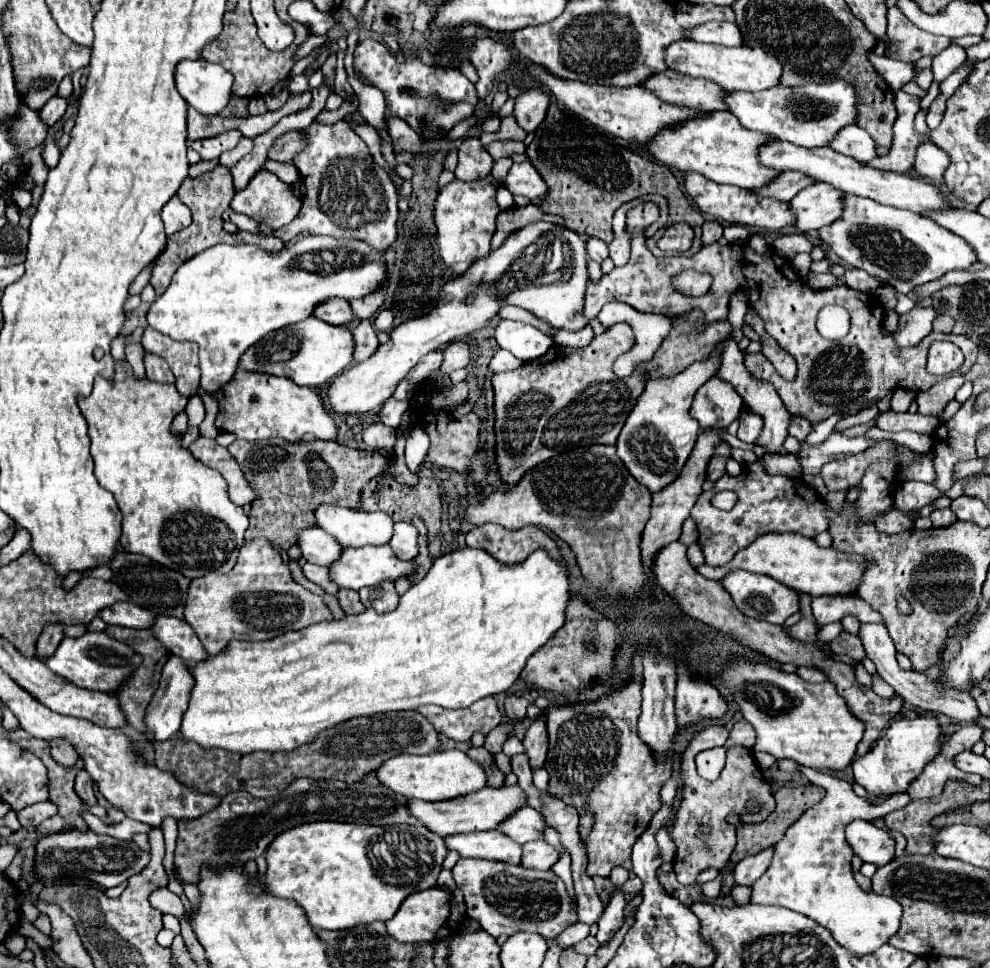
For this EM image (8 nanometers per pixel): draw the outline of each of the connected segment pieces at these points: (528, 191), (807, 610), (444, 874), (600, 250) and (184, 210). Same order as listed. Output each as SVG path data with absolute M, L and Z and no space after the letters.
M528 161L514 163L508 171L504 185L510 189L512 195L524 195L528 199L536 199L546 193L546 183Z
M800 595L800 613L802 613L802 619L788 627L788 635L798 639L798 641L804 641L804 643L814 643L816 641L816 631L818 631L818 625L814 621L814 615L812 615L812 597L810 595Z
M442 869L437 880L437 885L444 890L452 892L456 888L451 870Z
M588 237L586 249L588 249L588 257L598 263L602 263L608 257L608 245L604 241L600 241L598 237Z
M172 197L162 207L162 221L166 225L166 235L172 235L190 225L190 209L178 197Z

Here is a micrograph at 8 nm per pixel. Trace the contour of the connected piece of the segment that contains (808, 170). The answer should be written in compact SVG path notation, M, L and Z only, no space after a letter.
M774 139L774 141L760 145L758 159L762 161L764 167L770 167L774 171L776 169L778 171L800 171L800 173L806 173L816 183L828 183L828 185L832 185L832 187L836 187L844 193L870 197L878 203L892 205L892 207L898 207L898 209L908 209L908 211L914 211L914 213L924 213L928 209L944 209L944 207L950 205L932 183L924 183L924 181L916 181L916 179L906 177L906 175L874 169L874 167L860 163L852 157L836 153L830 147L806 149L806 147L796 147L796 145L790 145L786 141Z

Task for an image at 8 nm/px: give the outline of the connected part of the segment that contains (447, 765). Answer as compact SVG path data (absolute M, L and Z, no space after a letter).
M452 749L452 751L438 751L430 755L396 755L392 759L386 759L376 771L376 779L392 789L398 795L404 795L406 799L422 799L422 801L442 801L442 799L454 799L460 795L474 793L482 787L486 787L486 775L482 767L472 761L464 751Z

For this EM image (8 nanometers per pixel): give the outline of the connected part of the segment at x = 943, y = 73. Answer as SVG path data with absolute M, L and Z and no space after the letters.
M948 47L944 49L938 57L934 57L932 61L932 73L934 73L934 81L940 85L948 75L952 75L962 63L966 61L966 51L956 49L956 47Z

